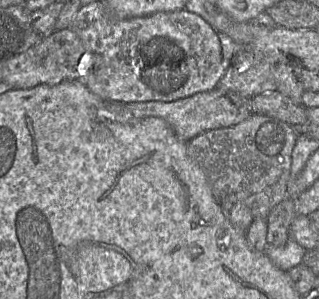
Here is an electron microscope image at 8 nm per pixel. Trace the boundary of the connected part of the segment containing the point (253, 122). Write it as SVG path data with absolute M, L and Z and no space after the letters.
M254 114L234 126L208 130L196 136L187 142L187 153L202 168L218 201L228 193L235 194L250 208L253 218L267 218L270 211L287 197L291 157L297 137L298 134L286 123Z

